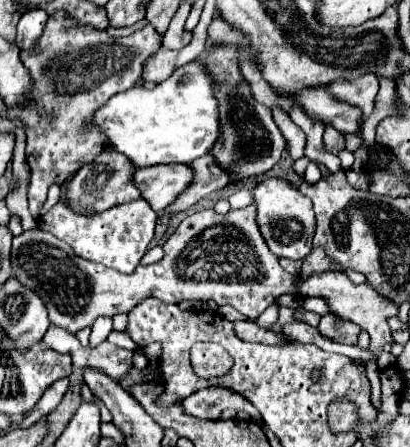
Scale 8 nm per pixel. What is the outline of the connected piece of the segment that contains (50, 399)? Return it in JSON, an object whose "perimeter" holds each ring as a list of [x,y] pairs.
{"perimeter":[[[59,379],[57,383],[53,383],[53,387],[49,387],[47,393],[41,397],[41,403],[37,403],[37,407],[35,407],[33,411],[29,411],[29,413],[19,421],[19,425],[21,425],[21,427],[29,427],[35,419],[39,419],[41,415],[45,415],[45,411],[47,411],[47,415],[49,415],[49,413],[57,407],[57,403],[61,401],[61,397],[65,395],[67,385],[69,385],[69,379]]]}

